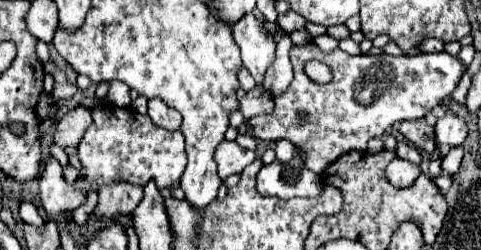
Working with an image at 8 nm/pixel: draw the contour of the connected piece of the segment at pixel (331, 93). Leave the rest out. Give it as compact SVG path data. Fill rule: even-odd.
M316 43L290 49L290 61L294 65L294 81L288 91L274 99L274 113L252 117L248 123L250 135L264 141L288 139L296 149L304 151L306 167L322 175L324 169L348 151L366 151L366 143L380 137L388 127L406 119L422 119L434 107L438 107L458 87L464 65L458 57L440 53L420 55L348 55L342 49L322 53ZM308 61L322 61L332 69L330 83L316 83L306 77L304 67ZM298 111L306 111L308 119L300 121Z

